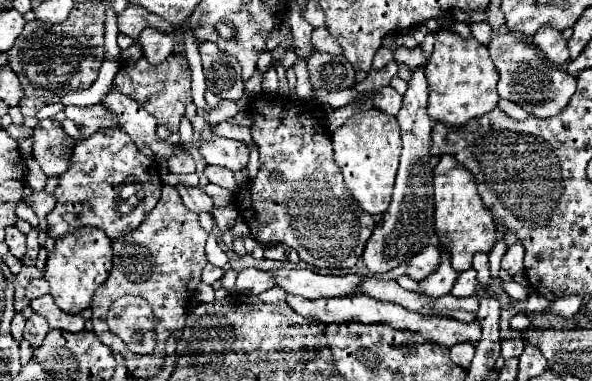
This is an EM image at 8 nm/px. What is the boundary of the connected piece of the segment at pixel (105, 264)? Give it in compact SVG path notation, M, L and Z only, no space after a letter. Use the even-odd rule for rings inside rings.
M77 229L55 241L55 249L49 253L43 277L49 281L55 303L65 313L81 313L91 305L95 289L107 281L113 265L113 241L99 229Z

